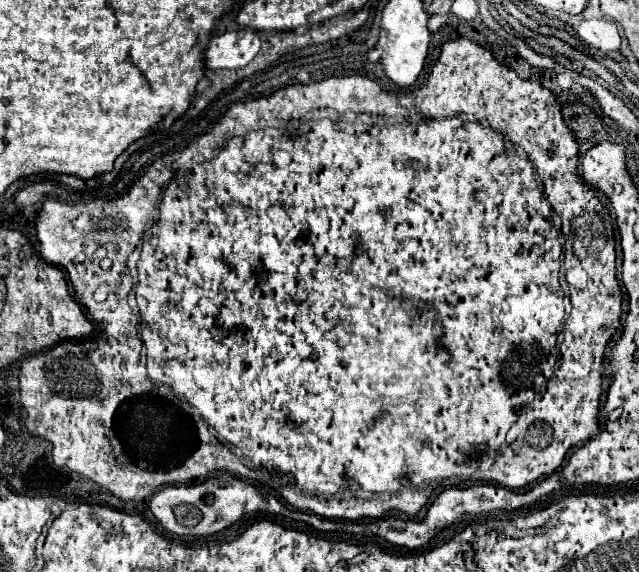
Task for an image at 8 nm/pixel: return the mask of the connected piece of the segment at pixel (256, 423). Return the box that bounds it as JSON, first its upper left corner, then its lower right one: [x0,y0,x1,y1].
[18,39,622,518]

